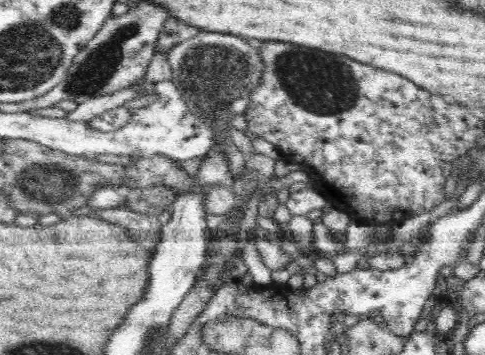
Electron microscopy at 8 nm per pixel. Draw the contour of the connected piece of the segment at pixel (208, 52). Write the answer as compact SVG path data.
M199 31L195 37L171 48L168 60L172 67L174 86L192 114L202 123L209 126L213 122L225 126L234 116L245 116L251 91L259 84L262 75L260 46L255 39Z

